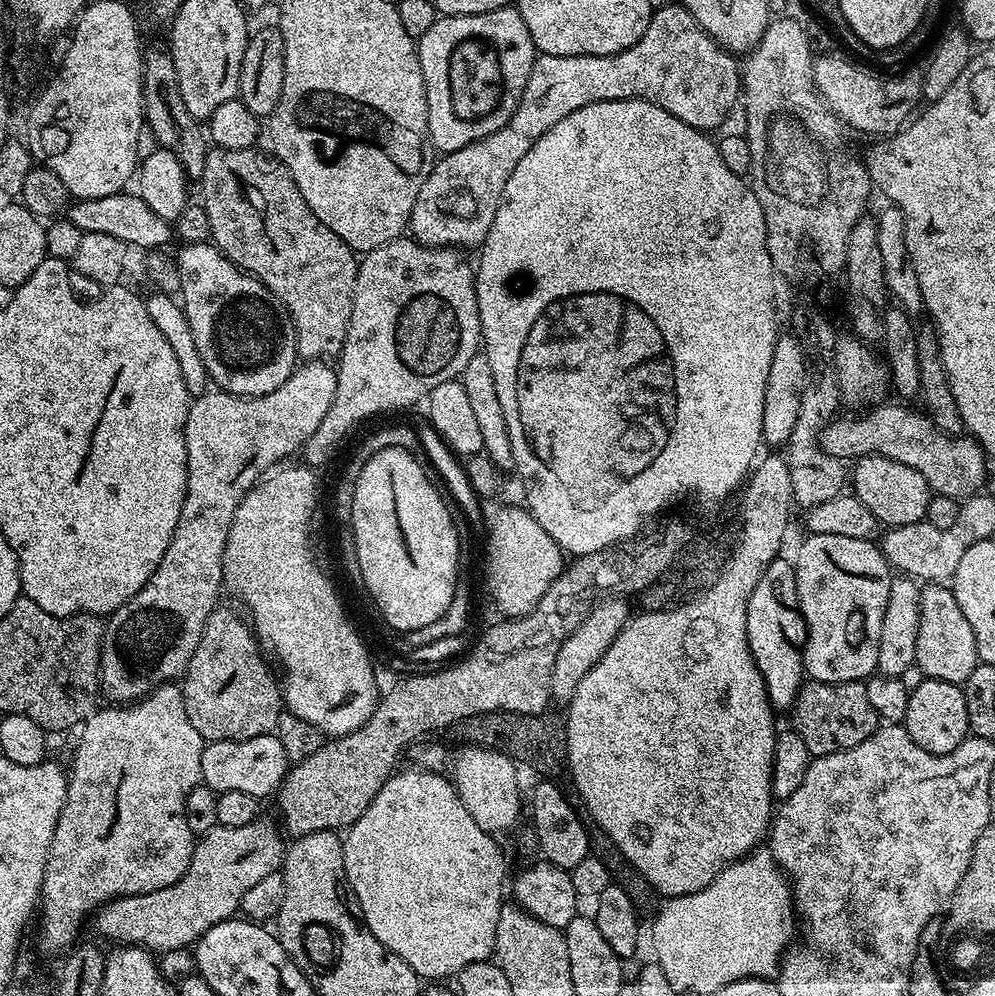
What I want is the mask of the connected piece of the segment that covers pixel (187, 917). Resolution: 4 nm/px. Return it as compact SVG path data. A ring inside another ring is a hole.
M257 818L246 826L217 824L195 841L190 866L178 882L150 894L120 896L101 905L94 916L97 930L116 944L142 947L154 954L191 947L210 926L231 919L239 911L241 898L247 890L262 882L267 875L283 869L286 840L281 829L273 824L263 818Z

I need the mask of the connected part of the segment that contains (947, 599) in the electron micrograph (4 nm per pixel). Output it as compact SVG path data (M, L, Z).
M940 582L929 583L920 594L920 625L915 664L924 671L925 677L963 685L964 680L970 678L970 670L974 670L977 662L974 630L970 630L970 622L966 622L966 614L962 614L962 606L958 606L958 598L954 598L951 587Z

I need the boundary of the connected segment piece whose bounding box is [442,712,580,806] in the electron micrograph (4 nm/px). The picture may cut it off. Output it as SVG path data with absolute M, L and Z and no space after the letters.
M487 712L482 715L471 715L470 718L462 718L458 722L448 724L443 729L442 736L445 736L443 739L449 745L492 748L521 763L524 761L530 764L534 761L545 775L543 777L552 782L559 782L563 796L576 806L580 804L578 788L570 778L566 778L568 774L566 722L561 715L559 717L556 714L549 714L547 713L545 717L543 715L524 716L514 712Z

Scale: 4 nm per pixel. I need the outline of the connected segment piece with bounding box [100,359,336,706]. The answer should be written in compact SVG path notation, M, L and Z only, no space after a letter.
M323 359L301 363L292 376L286 378L286 382L282 382L282 386L278 386L278 390L270 390L270 394L235 396L223 390L209 390L204 395L195 397L189 403L188 421L184 427L184 441L186 442L186 454L188 455L188 489L186 490L180 521L174 530L174 538L170 542L166 554L162 554L162 562L154 570L154 574L146 582L146 586L142 586L142 590L138 590L138 594L134 594L134 598L130 598L130 602L126 602L117 612L113 612L111 616L107 617L104 626L104 641L100 651L100 692L112 699L109 701L115 702L120 706L131 704L142 699L142 697L148 695L160 685L179 681L183 677L194 650L198 650L198 638L202 638L202 630L206 626L210 614L218 607L219 600L216 599L219 598L220 592L222 593L224 582L226 538L230 534L230 526L232 525L234 514L238 510L244 495L258 483L261 477L269 470L275 469L281 462L284 462L279 462L279 460L284 460L287 456L294 455L295 452L297 455L303 449L304 443L310 438L310 434L314 434L314 430L318 430L318 426L322 426L322 418L326 418L326 410L330 410L330 402L334 402L334 394L336 393L336 368L328 364L331 363L325 362Z

